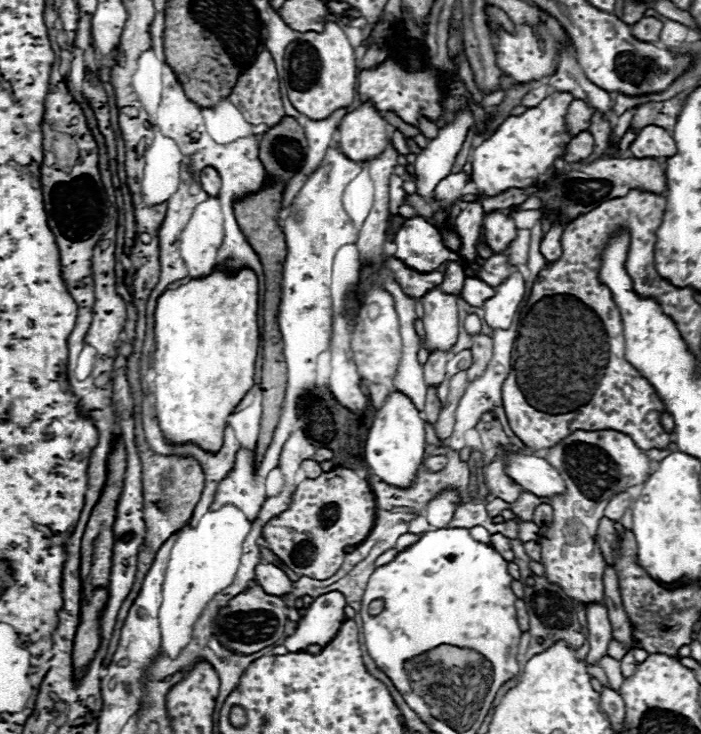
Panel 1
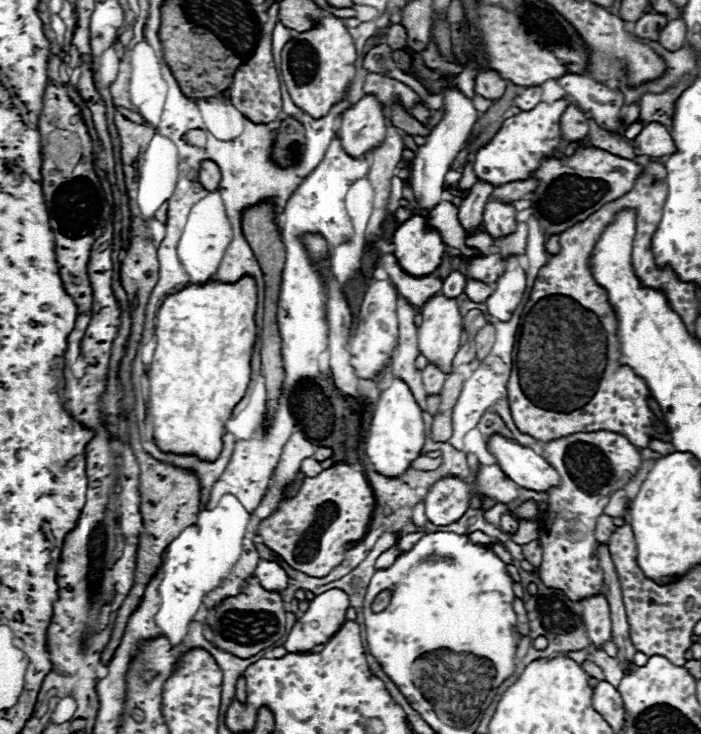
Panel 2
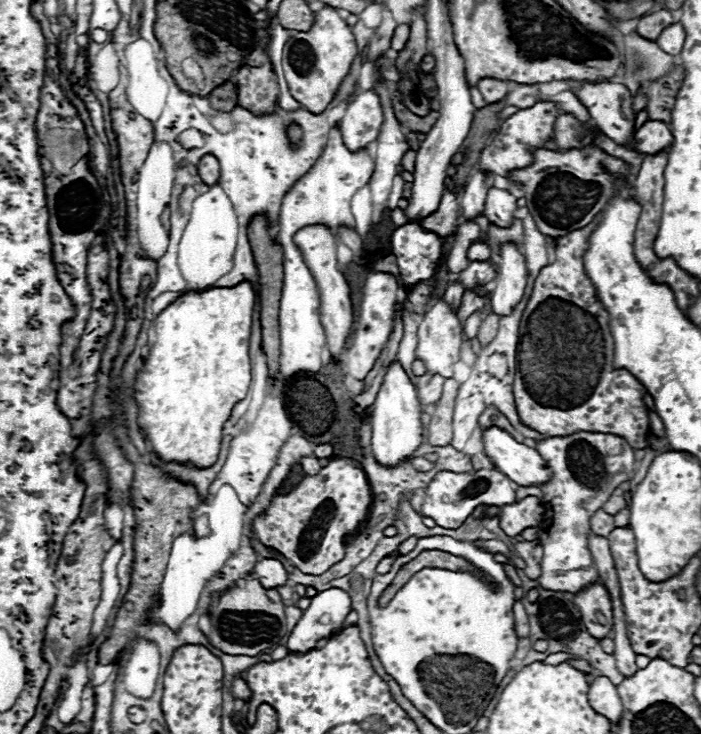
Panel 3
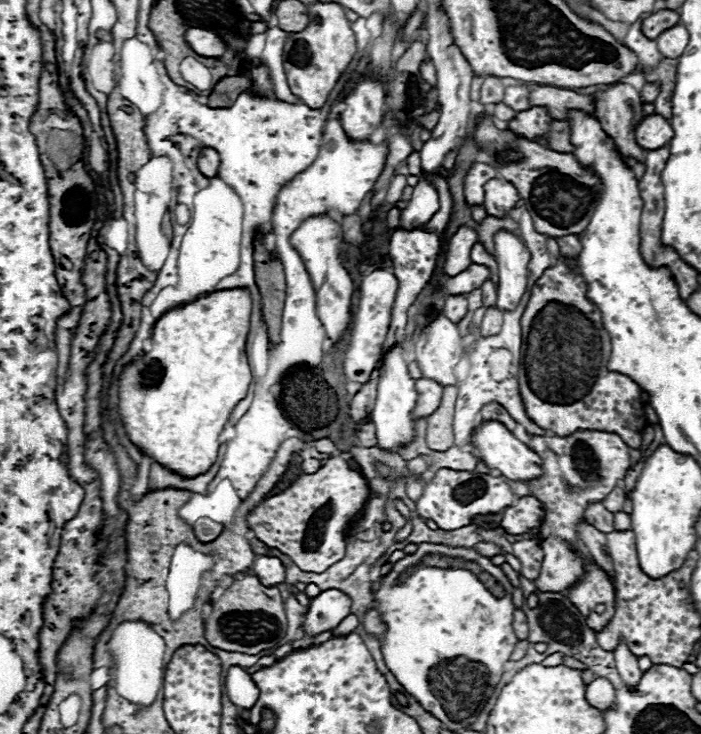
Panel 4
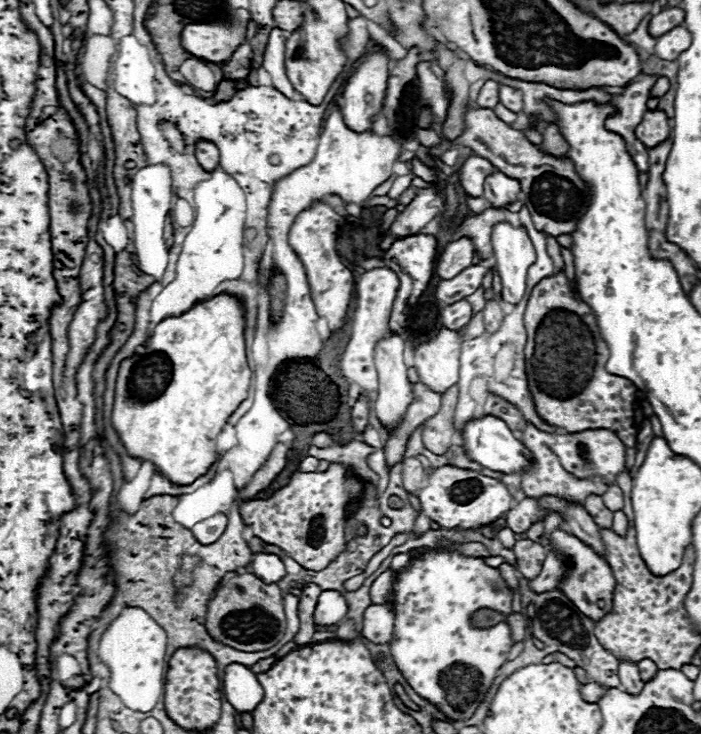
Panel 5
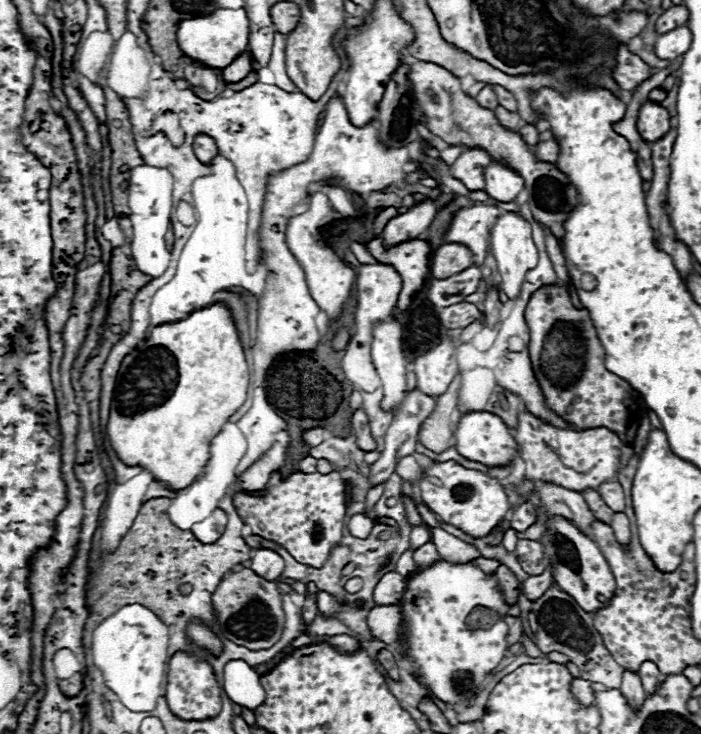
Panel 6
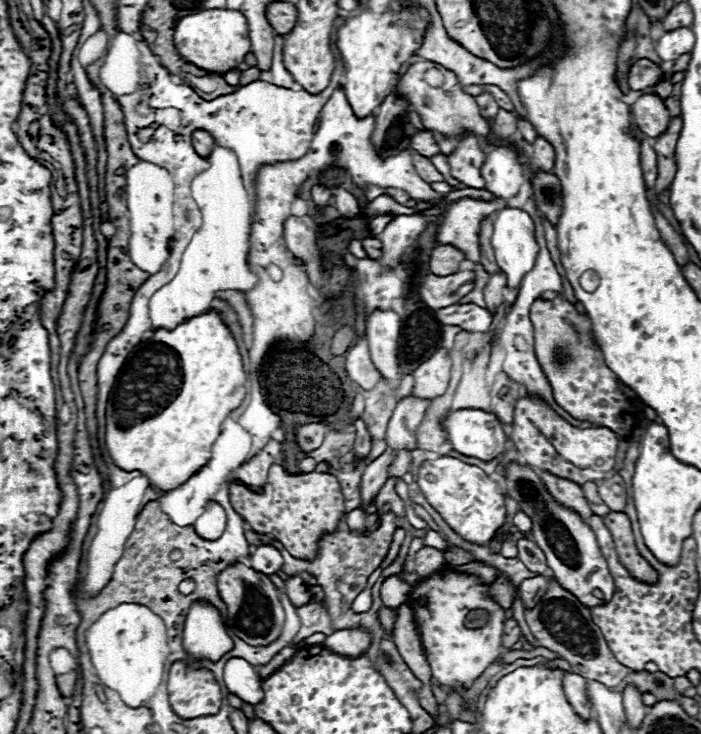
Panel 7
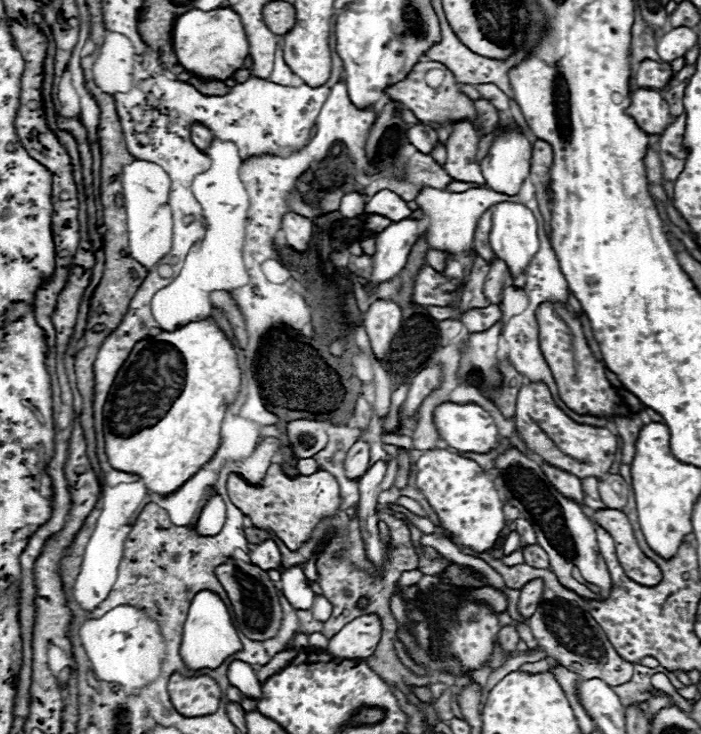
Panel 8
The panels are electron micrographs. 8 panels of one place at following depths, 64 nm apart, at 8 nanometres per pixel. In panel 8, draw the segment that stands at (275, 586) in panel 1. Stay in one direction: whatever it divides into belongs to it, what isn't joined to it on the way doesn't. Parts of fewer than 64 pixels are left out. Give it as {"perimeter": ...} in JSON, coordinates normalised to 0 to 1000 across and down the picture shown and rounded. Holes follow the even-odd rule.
{"perimeter":[[[388,733],[365,741],[365,747],[357,752],[357,766],[371,771],[374,777],[388,777],[388,774],[397,774],[399,766],[402,766],[402,757],[399,757],[399,749],[394,744],[394,738]]]}

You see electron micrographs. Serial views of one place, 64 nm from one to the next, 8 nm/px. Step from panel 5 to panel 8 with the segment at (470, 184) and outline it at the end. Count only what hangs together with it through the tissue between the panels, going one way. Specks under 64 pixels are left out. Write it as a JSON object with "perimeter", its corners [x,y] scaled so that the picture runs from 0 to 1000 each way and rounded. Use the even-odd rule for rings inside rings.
{"perimeter":[[[668,163],[650,166],[636,193],[633,232],[653,248],[690,251],[690,240],[679,221],[679,204],[682,204],[679,174]]]}

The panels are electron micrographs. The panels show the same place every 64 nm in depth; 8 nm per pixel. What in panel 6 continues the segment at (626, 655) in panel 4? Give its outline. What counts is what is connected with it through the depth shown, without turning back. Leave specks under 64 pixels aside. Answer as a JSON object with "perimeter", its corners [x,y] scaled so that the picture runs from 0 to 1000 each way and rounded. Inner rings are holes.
{"perimeter":[[[893,913],[893,916],[890,916],[890,924],[887,924],[884,940],[887,940],[887,946],[893,946],[893,954],[899,956],[899,965],[902,965],[902,967],[916,965],[916,956],[919,956],[919,937],[916,937],[916,929],[913,929],[910,916]]]}

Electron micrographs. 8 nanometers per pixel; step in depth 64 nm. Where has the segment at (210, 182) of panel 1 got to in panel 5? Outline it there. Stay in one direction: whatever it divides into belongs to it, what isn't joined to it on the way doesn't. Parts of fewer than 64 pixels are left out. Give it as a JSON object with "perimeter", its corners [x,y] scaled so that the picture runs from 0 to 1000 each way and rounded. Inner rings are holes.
{"perimeter":[[[285,191],[280,193],[280,218],[285,221],[285,226],[297,234],[302,234],[311,226],[311,202],[305,199],[305,193],[297,191]]]}

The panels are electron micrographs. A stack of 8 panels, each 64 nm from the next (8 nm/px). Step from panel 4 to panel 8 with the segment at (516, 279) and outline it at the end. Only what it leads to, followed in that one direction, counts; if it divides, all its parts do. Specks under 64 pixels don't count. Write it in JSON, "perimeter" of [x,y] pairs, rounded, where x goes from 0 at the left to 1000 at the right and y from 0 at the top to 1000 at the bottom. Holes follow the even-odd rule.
{"perimeter":[[[713,275],[702,281],[702,316],[699,316],[699,335],[710,351],[716,351],[728,371],[739,376],[750,368],[759,357],[759,349],[767,343],[767,302],[762,292],[739,275]]]}

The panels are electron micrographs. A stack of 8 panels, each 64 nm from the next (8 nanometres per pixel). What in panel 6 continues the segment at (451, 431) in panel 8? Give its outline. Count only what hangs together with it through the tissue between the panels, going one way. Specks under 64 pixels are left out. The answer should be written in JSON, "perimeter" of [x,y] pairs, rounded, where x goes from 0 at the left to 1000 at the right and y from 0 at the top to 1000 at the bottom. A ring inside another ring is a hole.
{"perimeter":[[[668,561],[659,564],[653,578],[650,578],[650,589],[648,589],[648,610],[668,627],[693,632],[693,635],[722,635],[733,621],[736,621],[736,602],[725,586],[725,580],[699,561]]]}

